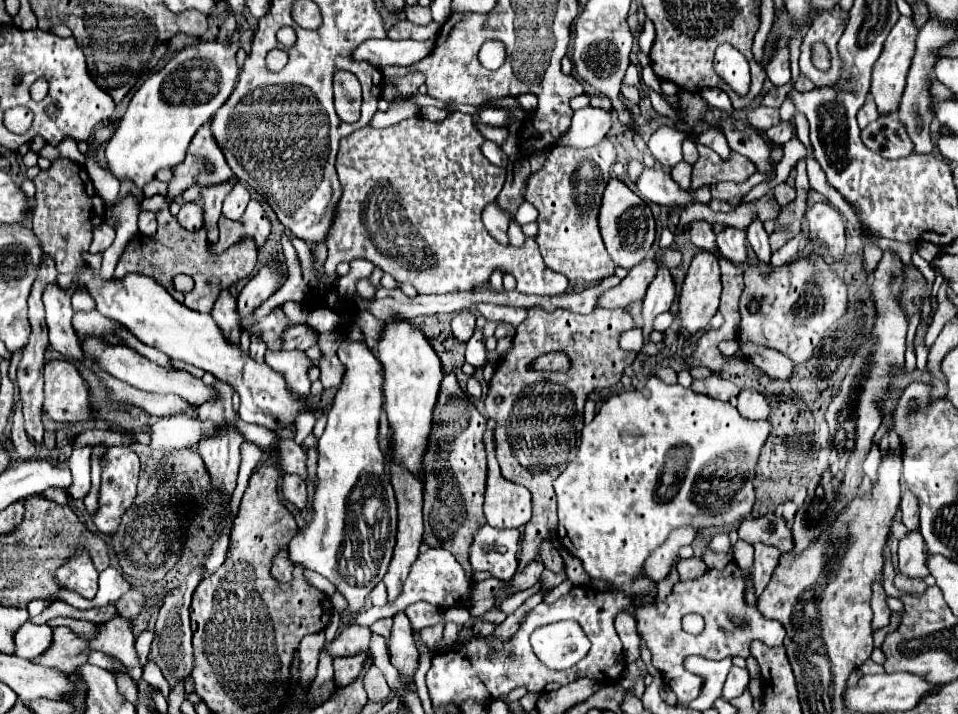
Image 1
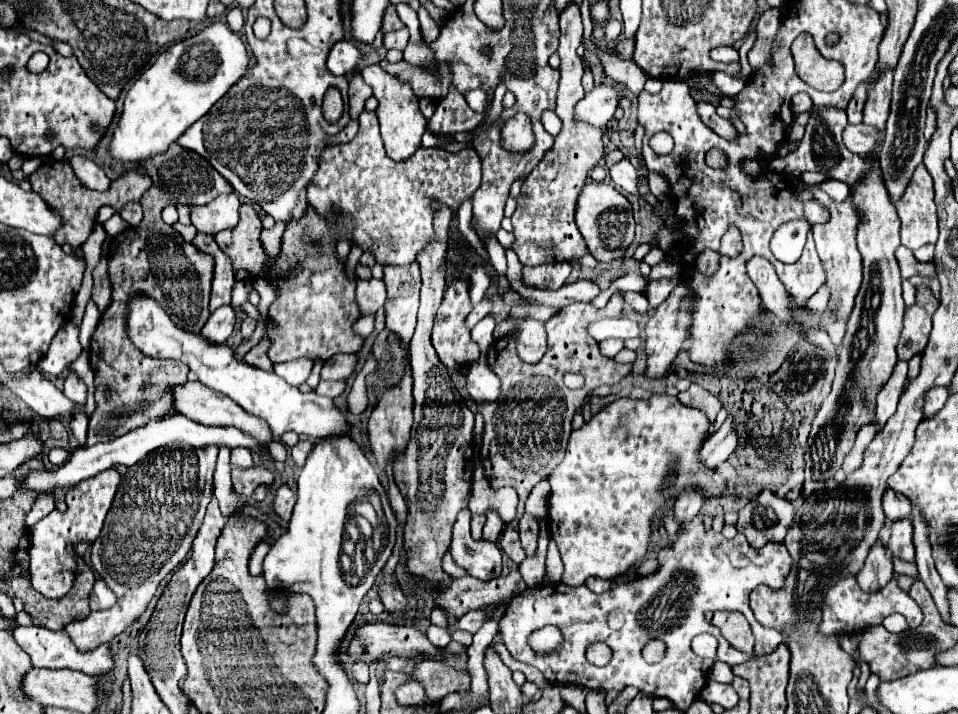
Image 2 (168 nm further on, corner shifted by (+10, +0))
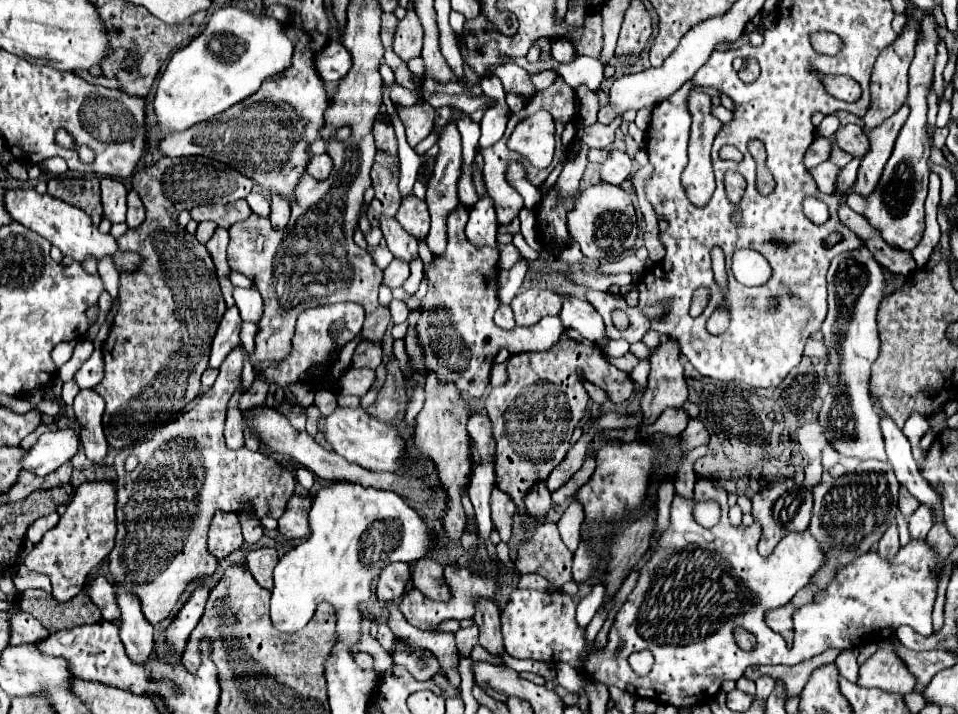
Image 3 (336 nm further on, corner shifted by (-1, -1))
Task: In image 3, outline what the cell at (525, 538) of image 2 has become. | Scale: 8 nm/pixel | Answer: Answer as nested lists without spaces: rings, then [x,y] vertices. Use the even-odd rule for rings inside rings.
[[[536,483],[536,487],[532,487],[532,491],[528,491],[528,495],[524,497],[524,505],[532,517],[536,517],[536,519],[546,517],[548,509],[552,507],[550,491],[548,491],[546,483]]]

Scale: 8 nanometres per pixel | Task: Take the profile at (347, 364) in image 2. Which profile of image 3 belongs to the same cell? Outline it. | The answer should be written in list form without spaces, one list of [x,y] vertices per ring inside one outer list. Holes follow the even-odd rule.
[[[362,339],[354,351],[352,367],[370,367],[376,369],[382,363],[382,347],[380,343],[372,343],[368,339]]]

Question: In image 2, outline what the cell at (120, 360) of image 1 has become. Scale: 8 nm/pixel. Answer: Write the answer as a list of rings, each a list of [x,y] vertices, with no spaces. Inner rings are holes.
[[[185,382],[183,386],[173,386],[173,408],[195,420],[195,422],[201,422],[201,424],[207,424],[207,426],[237,426],[239,430],[247,432],[247,434],[253,434],[261,444],[269,444],[271,442],[271,432],[269,432],[269,426],[247,414],[241,406],[237,406],[231,398],[225,398],[225,394],[217,394],[215,390],[209,390],[207,386],[201,386],[201,382]]]

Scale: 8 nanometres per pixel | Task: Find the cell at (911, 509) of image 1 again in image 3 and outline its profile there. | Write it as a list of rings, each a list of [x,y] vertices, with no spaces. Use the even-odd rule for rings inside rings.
[[[900,491],[900,501],[898,501],[898,507],[902,511],[904,517],[910,517],[916,509],[918,509],[920,503],[916,503],[916,497],[908,495],[908,491]]]

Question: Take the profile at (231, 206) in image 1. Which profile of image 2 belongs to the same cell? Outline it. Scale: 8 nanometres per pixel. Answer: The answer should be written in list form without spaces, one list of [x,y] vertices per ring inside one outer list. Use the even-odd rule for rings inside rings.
[[[235,192],[221,194],[205,206],[191,210],[191,224],[203,234],[217,234],[219,230],[233,228],[239,220],[239,196]]]

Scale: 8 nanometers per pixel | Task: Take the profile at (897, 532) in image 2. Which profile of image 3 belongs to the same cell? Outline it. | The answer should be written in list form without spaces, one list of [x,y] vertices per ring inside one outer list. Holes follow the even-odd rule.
[[[918,507],[916,513],[910,517],[910,537],[912,539],[926,539],[928,531],[932,529],[932,525],[936,523],[936,519],[932,519],[932,511],[928,511],[928,507]]]

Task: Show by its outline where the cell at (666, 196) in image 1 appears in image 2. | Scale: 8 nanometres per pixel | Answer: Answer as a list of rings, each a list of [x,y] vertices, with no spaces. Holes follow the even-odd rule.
[[[627,158],[621,160],[619,164],[611,166],[609,168],[609,176],[611,176],[615,188],[621,188],[621,190],[625,190],[629,194],[637,194],[639,192],[639,182],[641,182],[639,172],[633,168],[633,164]]]

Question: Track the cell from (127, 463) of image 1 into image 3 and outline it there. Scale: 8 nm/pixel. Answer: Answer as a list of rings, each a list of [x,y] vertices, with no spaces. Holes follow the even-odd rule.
[[[86,481],[82,483],[66,513],[60,517],[58,525],[42,537],[38,545],[26,555],[24,565],[32,571],[44,573],[52,581],[52,597],[56,601],[68,601],[82,591],[88,573],[104,557],[110,555],[116,537],[116,489],[108,481]]]

